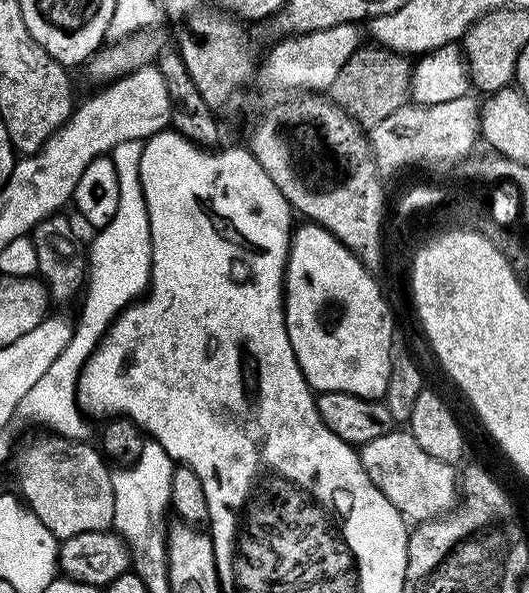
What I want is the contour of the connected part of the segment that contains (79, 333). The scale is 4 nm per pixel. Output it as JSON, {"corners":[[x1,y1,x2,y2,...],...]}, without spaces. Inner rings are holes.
{"corners":[[140,141,119,143,113,148,111,156,115,171,119,175,119,211,115,219,102,229,96,230,93,245,87,249,87,290,83,295,85,306,81,309,81,318,76,318,71,343,63,347,63,355,47,367,43,379,23,395,18,403,16,416,34,417,47,425,56,436,66,437,68,441,82,440,89,429,77,403,77,381,89,358,91,347,95,347,105,336,110,325,116,321,122,311,138,300,149,288,149,276,153,266,153,240,144,189,141,186,140,163,143,155,143,144]]}

